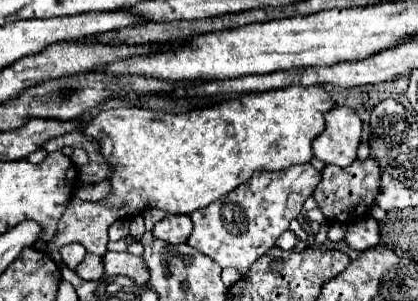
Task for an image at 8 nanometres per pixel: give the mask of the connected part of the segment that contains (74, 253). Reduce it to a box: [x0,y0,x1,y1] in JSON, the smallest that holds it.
[59,243,85,269]

